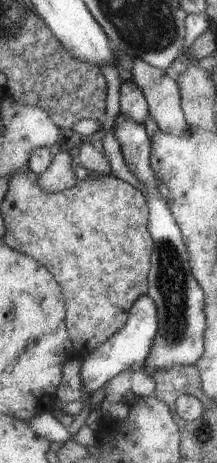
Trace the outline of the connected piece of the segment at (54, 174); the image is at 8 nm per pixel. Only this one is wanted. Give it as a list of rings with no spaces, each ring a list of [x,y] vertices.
[[[68,152],[56,154],[47,171],[38,174],[40,188],[46,192],[62,192],[75,187],[83,176]]]

